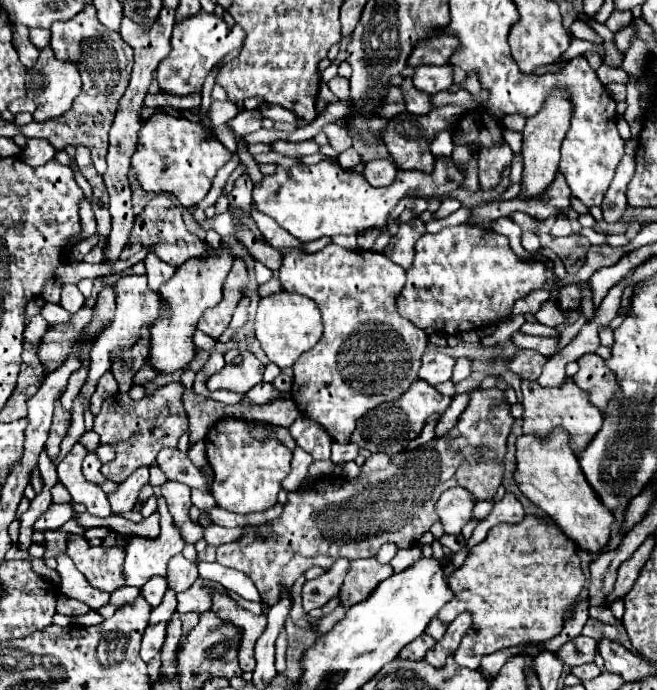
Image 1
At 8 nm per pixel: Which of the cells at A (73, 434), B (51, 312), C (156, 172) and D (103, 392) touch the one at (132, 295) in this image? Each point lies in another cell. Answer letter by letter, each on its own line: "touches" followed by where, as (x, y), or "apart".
A: touches (82, 412)
B: apart
C: apart
D: touches (95, 391)

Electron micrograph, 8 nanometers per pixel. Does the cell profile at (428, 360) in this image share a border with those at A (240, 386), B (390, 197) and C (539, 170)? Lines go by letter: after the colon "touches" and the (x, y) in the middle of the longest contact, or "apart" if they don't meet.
A: apart
B: apart
C: apart

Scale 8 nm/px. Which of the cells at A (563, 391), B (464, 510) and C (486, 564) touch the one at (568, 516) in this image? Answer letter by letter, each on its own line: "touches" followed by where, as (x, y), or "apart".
A: touches (549, 434)
B: apart
C: touches (565, 534)

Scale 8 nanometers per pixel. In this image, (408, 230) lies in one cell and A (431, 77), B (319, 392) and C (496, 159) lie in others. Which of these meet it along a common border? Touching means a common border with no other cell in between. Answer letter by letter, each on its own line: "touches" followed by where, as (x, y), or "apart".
A: apart
B: touches (394, 262)
C: apart

